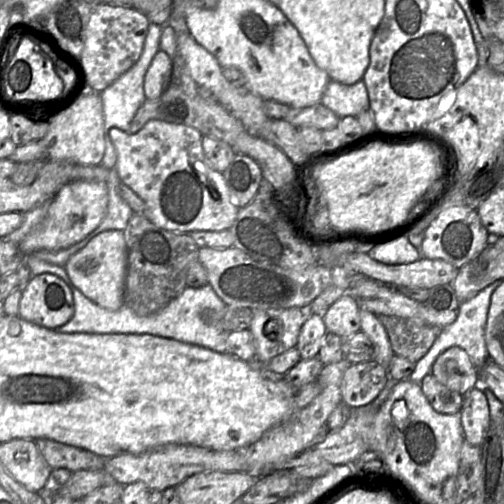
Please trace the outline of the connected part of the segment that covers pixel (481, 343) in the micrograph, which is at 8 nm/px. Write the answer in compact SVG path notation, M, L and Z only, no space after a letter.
M497 280L478 292L471 299L460 304L456 321L440 329L436 341L428 353L416 363L416 367L411 374L410 379L414 382L420 382L426 375L431 373L432 366L437 356L442 354L450 347L460 347L467 352L474 366L480 370L489 359L488 350L485 343L485 327L489 311L491 296L493 292L501 285L503 280Z

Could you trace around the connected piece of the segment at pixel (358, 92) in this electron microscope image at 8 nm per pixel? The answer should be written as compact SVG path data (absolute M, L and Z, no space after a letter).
M363 79L352 85L330 81L321 102L340 118L355 116L369 108L369 97Z

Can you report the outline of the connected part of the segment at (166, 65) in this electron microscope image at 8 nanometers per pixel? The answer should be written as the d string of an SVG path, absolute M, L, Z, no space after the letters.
M158 51L144 77L144 94L148 100L159 98L168 88L171 80L173 63L170 56Z

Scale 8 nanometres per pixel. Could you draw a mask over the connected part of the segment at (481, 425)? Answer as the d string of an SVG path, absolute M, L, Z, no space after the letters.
M473 388L468 391L464 395L460 414L466 441L481 446L491 423L485 390Z

